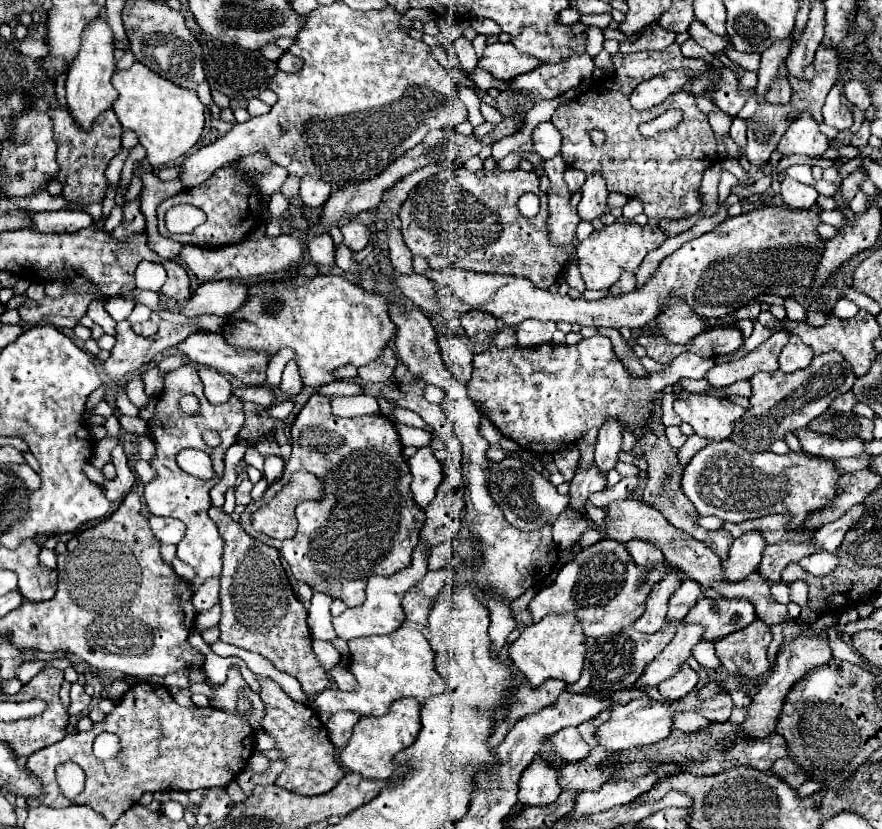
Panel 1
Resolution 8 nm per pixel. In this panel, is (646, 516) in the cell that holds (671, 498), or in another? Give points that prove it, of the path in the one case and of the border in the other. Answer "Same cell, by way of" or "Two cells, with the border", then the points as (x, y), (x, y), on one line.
Two cells, with the border (642, 501), (660, 510), (669, 521), (669, 524), (672, 524), (675, 528), (694, 536), (699, 542), (710, 545), (719, 555), (720, 559)

